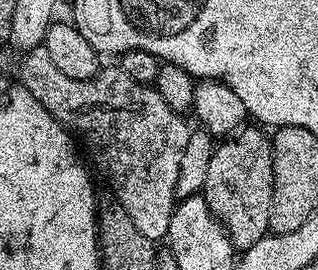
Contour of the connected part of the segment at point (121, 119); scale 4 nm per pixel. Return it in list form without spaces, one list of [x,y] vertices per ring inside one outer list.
[[[44,46],[33,48],[21,60],[17,68],[20,87],[31,90],[39,102],[56,120],[65,125],[70,133],[85,139],[91,155],[97,164],[109,175],[109,184],[113,187],[112,195],[127,210],[131,222],[148,240],[161,242],[169,235],[171,214],[179,203],[177,183],[179,182],[179,162],[183,158],[183,149],[187,146],[187,138],[191,131],[185,125],[186,117],[182,113],[171,110],[163,98],[159,98],[156,87],[135,82],[135,78],[127,78],[120,67],[102,67],[97,75],[89,80],[70,78],[51,62],[51,54],[47,54]]]

